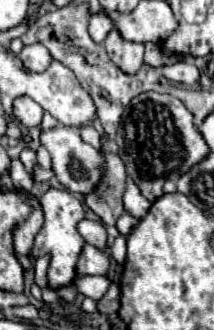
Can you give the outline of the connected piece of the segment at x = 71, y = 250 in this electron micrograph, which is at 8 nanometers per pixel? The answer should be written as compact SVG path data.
M50 188L42 196L42 208L44 208L44 226L36 234L32 256L42 256L42 254L52 256L52 262L48 268L48 284L50 284L50 288L58 290L62 286L72 284L74 276L76 276L76 262L78 262L78 256L84 246L84 240L78 234L76 224L84 218L84 210L82 210L80 200L74 194L70 194L66 190L54 190L54 188Z

